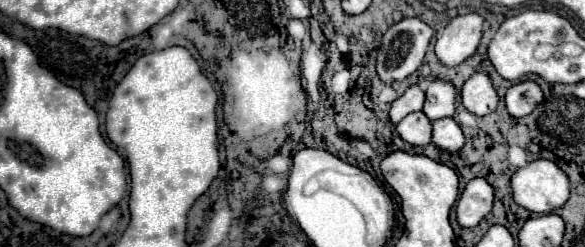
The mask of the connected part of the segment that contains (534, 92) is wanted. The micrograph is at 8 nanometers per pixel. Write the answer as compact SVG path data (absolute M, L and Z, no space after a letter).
M519 82L511 86L505 94L505 108L509 116L523 118L533 112L533 108L543 100L543 92L535 82Z

